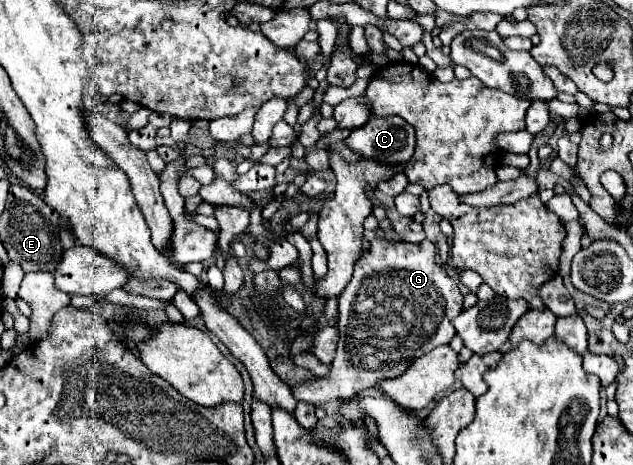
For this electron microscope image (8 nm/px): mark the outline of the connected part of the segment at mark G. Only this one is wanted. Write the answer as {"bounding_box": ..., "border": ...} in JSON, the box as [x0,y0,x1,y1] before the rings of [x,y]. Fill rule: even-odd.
{"bounding_box":[291,239,463,407],"border":[[[381,239],[371,241],[371,251],[359,259],[349,287],[345,287],[343,295],[339,297],[339,345],[331,373],[293,385],[291,391],[297,401],[317,407],[331,399],[351,399],[359,391],[375,387],[381,379],[399,377],[413,359],[429,353],[437,345],[447,345],[453,339],[455,327],[451,321],[463,311],[463,295],[459,293],[455,281],[441,269],[441,265],[435,263],[435,253],[437,247],[427,239],[421,243],[401,241],[395,245]]]}

